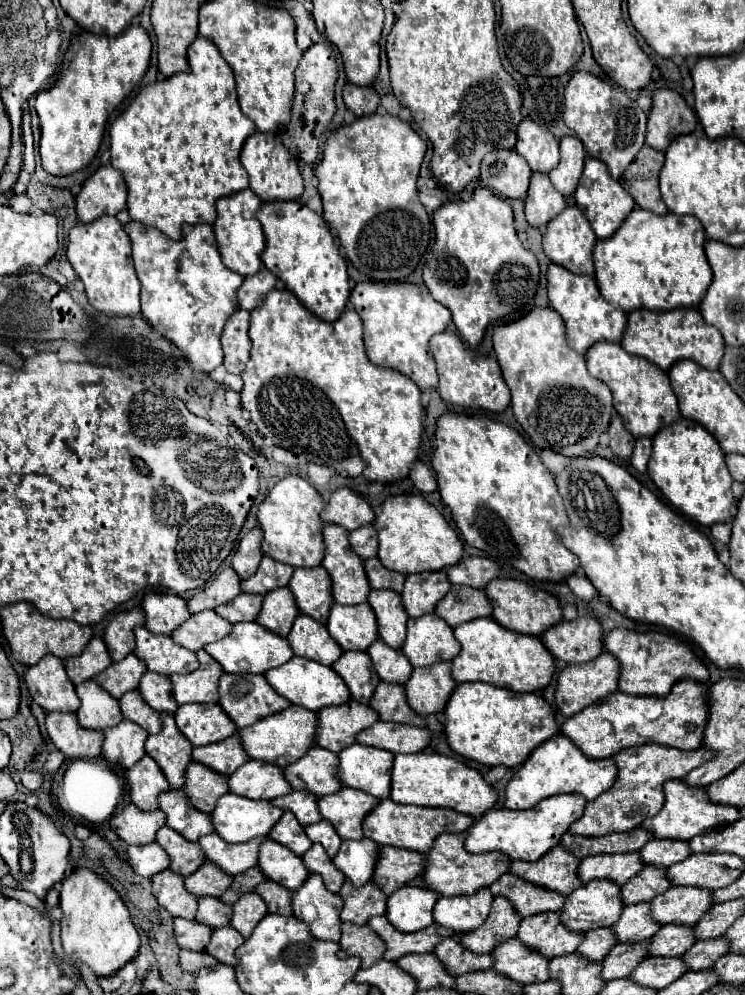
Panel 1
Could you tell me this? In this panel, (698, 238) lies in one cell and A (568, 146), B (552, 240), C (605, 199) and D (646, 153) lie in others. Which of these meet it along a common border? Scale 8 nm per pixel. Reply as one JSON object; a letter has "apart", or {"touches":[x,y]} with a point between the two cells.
{"A":"apart","B":{"touches":[592,257]},"C":{"touches":[618,228]},"D":{"touches":[651,211]}}

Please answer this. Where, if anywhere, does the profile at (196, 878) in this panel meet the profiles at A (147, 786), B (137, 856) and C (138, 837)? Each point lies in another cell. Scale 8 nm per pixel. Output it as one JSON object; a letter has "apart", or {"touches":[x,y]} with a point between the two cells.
{"A":"apart","B":"apart","C":"apart"}

